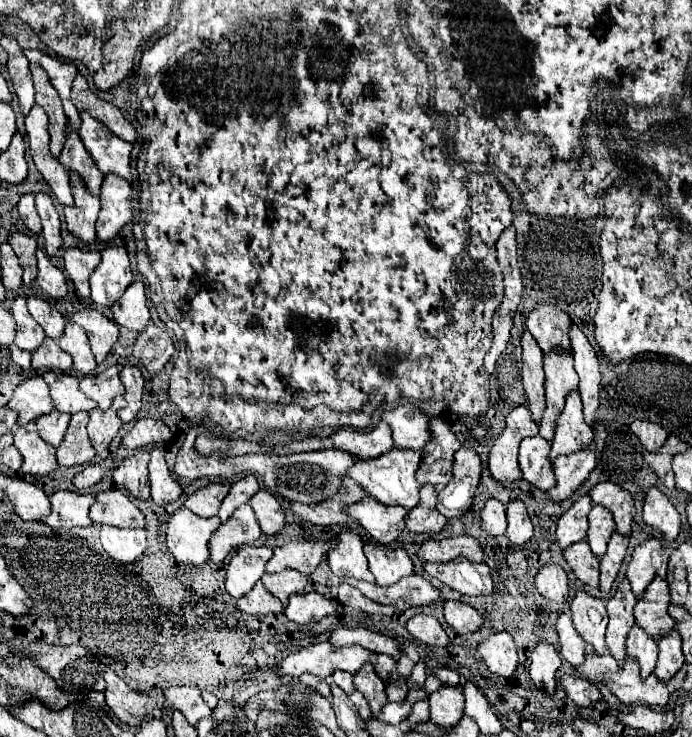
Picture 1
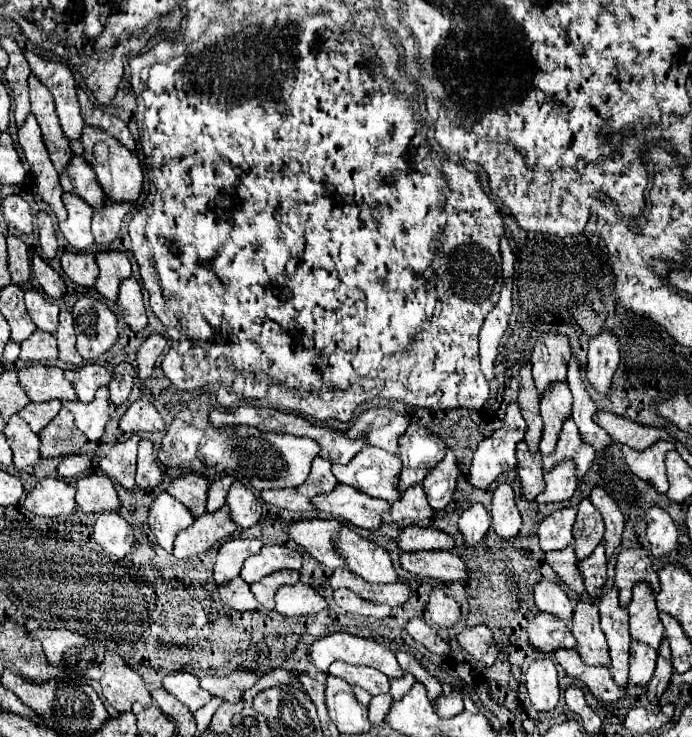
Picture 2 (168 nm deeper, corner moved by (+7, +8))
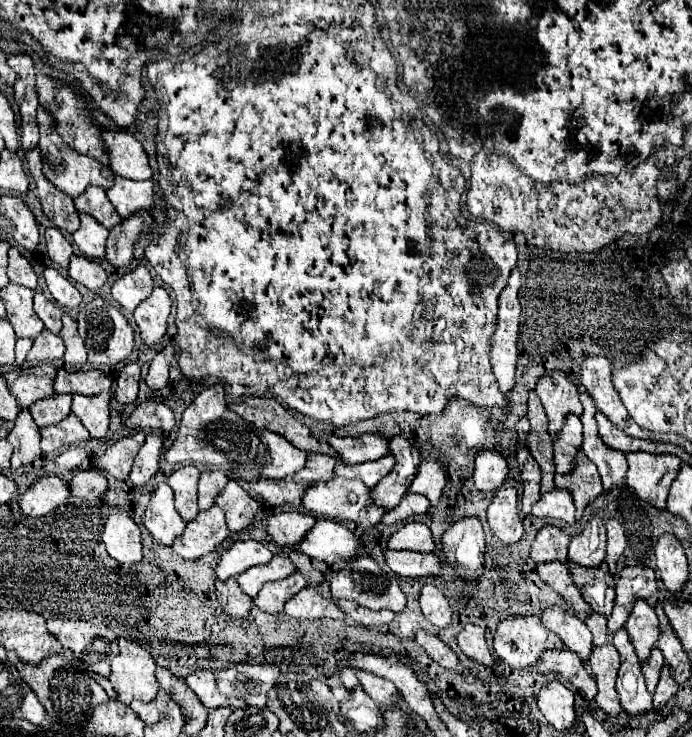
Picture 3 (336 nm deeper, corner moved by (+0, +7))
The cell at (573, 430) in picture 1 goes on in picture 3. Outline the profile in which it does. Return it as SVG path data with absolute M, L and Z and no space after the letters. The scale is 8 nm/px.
M581 450L575 456L571 472L555 474L555 486L571 490L575 506L577 506L577 520L581 520L583 508L603 492L601 476L599 476L595 464L591 464L591 460L587 460L585 452L581 452Z

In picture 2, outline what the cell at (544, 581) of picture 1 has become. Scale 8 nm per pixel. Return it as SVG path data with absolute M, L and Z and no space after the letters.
M542 579L542 581L536 583L536 587L534 587L534 603L536 603L538 611L550 613L550 615L558 617L564 623L574 613L574 603L568 599L564 589L554 581Z

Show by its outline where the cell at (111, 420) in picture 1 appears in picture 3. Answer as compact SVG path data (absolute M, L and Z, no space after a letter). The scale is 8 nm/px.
M101 392L97 396L73 396L71 412L81 420L81 424L89 430L93 438L105 438L109 428L109 402L111 392Z

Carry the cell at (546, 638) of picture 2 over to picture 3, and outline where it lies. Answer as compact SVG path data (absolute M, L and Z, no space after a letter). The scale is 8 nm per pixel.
M511 616L497 626L495 654L511 668L529 668L547 650L565 650L565 644L549 632L539 616Z

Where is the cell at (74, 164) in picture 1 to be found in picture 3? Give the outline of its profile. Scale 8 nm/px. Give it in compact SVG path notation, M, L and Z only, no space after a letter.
M89 186L87 192L73 198L73 202L79 212L87 212L95 216L105 228L113 228L115 224L121 222L121 216L115 212L113 204L105 196L105 190L99 186Z

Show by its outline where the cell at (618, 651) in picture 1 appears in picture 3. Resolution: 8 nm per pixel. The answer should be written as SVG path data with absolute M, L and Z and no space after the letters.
M625 628L613 634L613 646L621 654L621 668L619 668L619 678L617 678L617 692L621 698L621 706L629 714L643 714L651 710L653 708L651 694L645 688L639 658L631 644L631 636L627 634Z

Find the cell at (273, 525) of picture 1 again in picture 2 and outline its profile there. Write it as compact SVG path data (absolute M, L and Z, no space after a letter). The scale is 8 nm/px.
M240 481L232 483L228 495L226 495L226 505L230 509L230 517L232 521L240 527L240 529L248 529L252 525L256 525L260 521L262 515L262 505L256 499L256 495L244 487Z

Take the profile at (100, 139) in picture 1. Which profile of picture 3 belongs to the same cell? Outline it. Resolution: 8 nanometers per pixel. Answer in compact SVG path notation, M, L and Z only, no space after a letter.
M113 174L113 184L105 192L107 192L107 198L111 200L111 204L115 206L117 214L121 218L127 218L141 208L153 206L155 186L151 180L135 182L135 180L127 180L127 178Z

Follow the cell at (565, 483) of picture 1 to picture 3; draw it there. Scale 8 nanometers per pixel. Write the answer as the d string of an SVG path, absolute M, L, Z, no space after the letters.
M553 488L551 492L543 494L541 500L533 504L533 516L537 518L557 518L563 520L567 526L575 522L575 502L567 488Z

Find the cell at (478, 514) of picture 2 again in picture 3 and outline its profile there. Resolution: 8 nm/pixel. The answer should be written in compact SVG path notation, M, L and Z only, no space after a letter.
M461 518L455 522L441 538L443 556L449 564L455 566L455 574L465 580L481 578L483 554L485 554L485 534L481 520Z

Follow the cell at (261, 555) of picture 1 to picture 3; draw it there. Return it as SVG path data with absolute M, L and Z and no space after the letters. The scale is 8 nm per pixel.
M237 540L223 552L217 566L217 578L227 580L231 576L239 576L251 566L267 564L271 558L273 558L273 552L263 542Z

